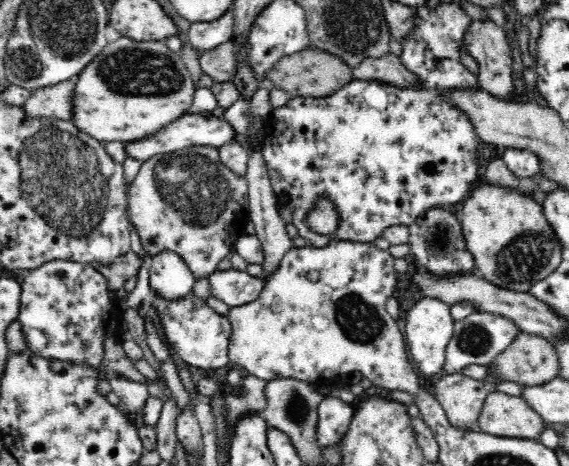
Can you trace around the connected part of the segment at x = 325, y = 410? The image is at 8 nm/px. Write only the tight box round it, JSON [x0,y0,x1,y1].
[317,393,355,446]

